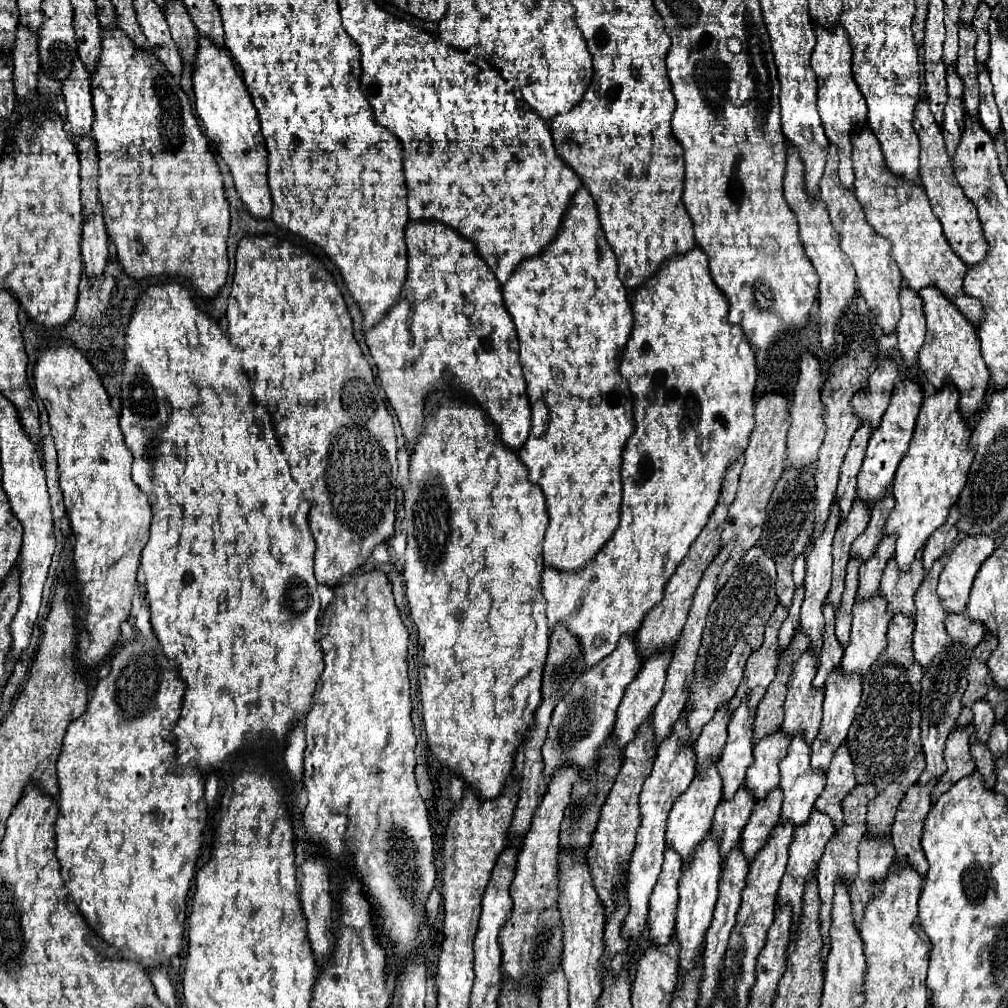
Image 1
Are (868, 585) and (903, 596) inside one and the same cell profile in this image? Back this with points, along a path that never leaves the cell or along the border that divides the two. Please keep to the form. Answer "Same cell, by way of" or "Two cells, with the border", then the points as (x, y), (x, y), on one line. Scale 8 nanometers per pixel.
Two cells, with the border (878, 592), (880, 582), (883, 576), (883, 571), (885, 570), (887, 563), (890, 561), (890, 558), (894, 556)

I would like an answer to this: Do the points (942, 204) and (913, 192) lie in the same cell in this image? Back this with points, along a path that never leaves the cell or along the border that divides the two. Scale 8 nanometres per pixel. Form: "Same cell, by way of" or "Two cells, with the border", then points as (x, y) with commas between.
Two cells, with the border (920, 183), (929, 198), (929, 203), (935, 217), (941, 222), (943, 235), (947, 238), (951, 249), (968, 266)

